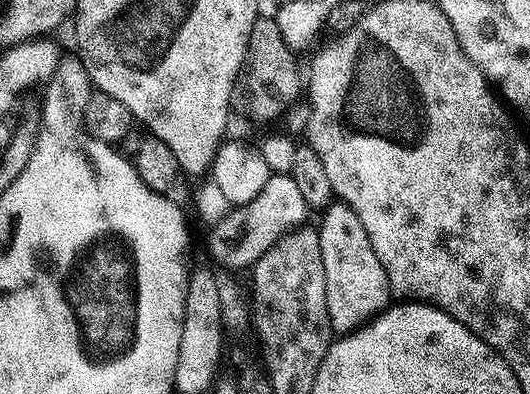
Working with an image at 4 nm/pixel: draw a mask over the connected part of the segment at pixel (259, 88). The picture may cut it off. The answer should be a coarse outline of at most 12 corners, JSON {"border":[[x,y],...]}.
{"border":[[258,16],[232,112],[257,127],[303,93],[298,54],[276,20]]}

